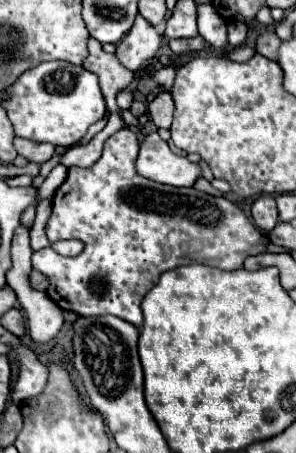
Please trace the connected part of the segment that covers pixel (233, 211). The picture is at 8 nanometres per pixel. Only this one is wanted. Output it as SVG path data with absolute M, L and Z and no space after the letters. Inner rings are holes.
M120 129L118 133L110 135L104 143L104 151L102 151L102 157L92 165L92 167L70 167L68 169L68 177L66 181L56 189L54 193L54 199L52 199L52 213L50 213L50 219L46 223L46 237L50 241L58 241L58 239L80 239L84 241L84 251L78 255L78 257L62 257L58 255L54 249L46 247L46 249L40 249L32 255L32 267L40 273L44 273L48 279L50 279L50 287L48 287L48 295L50 299L60 307L60 309L66 309L66 311L74 311L82 317L98 317L98 315L114 315L114 317L120 317L132 325L136 325L138 329L142 327L144 323L144 315L142 315L142 309L140 309L140 303L146 295L146 291L150 291L156 283L158 283L158 277L160 273L164 271L170 271L170 269L176 269L176 267L182 267L182 265L190 265L190 263L206 263L206 265L212 265L212 267L218 267L218 269L238 269L242 267L244 259L250 257L250 255L256 255L256 253L264 253L266 251L266 243L268 243L268 237L264 237L256 225L252 225L252 221L242 213L242 209L238 209L234 203L230 203L228 199L224 197L212 197L208 193L202 193L202 191L196 191L194 187L170 187L170 185L162 185L162 183L154 183L150 179L144 179L142 175L136 173L134 169L134 163L136 163L136 155L138 155L138 139L136 135L130 131L130 129Z

